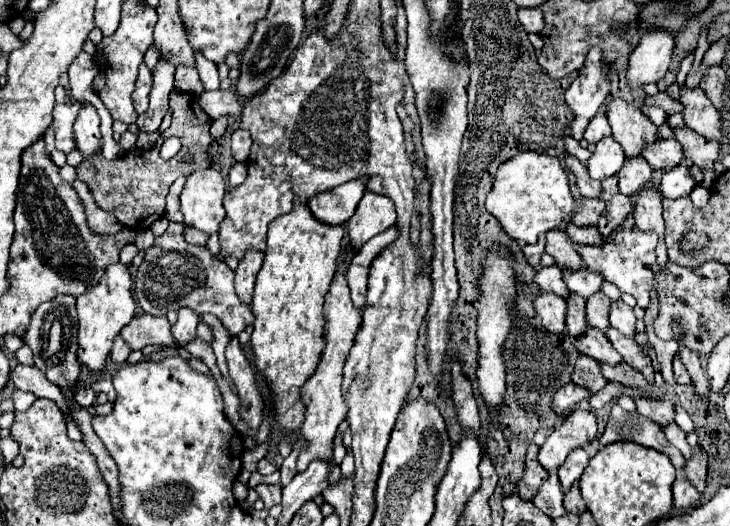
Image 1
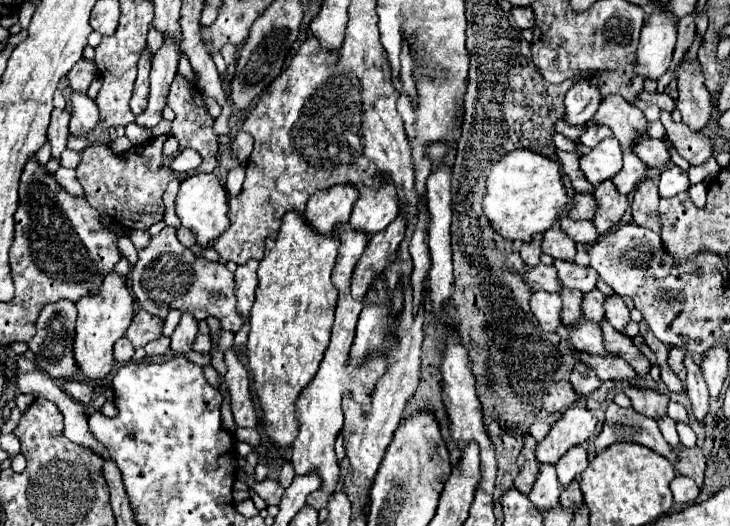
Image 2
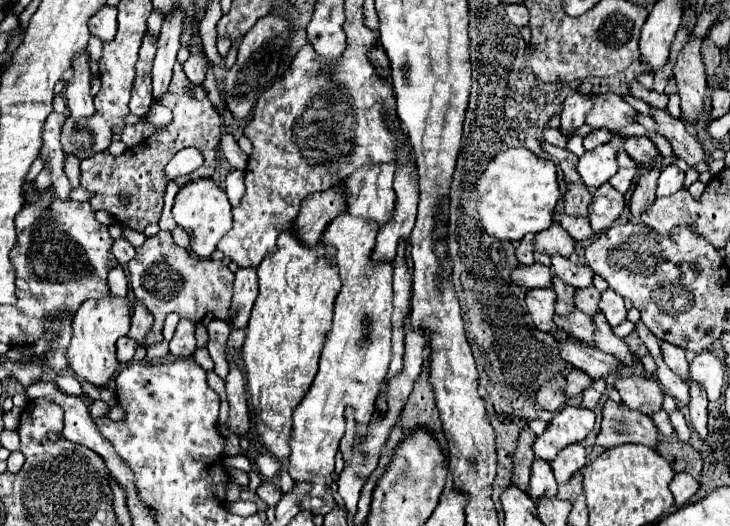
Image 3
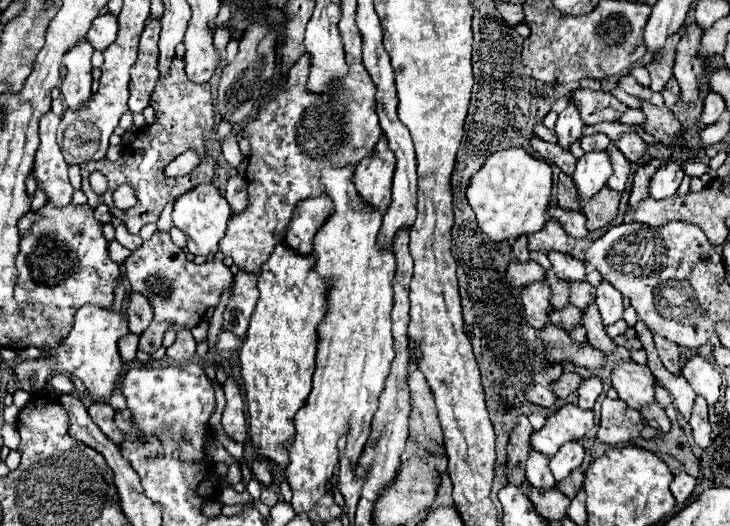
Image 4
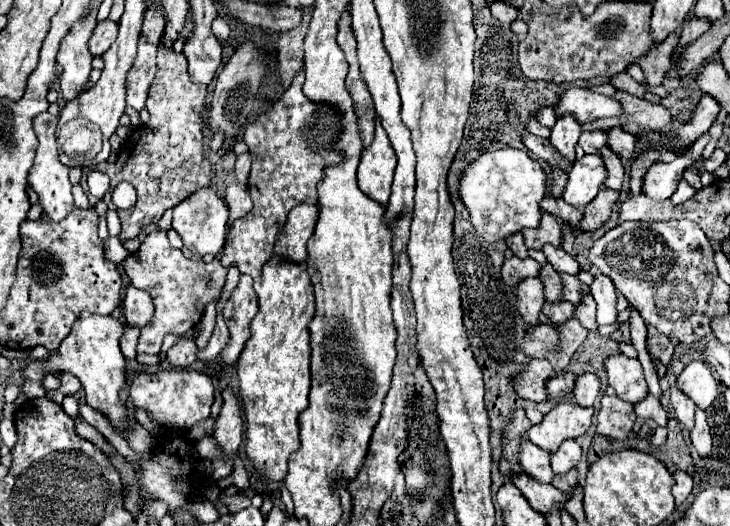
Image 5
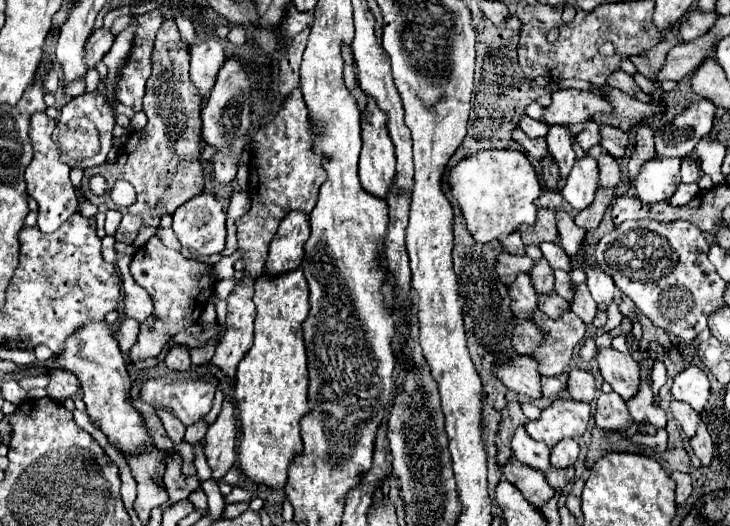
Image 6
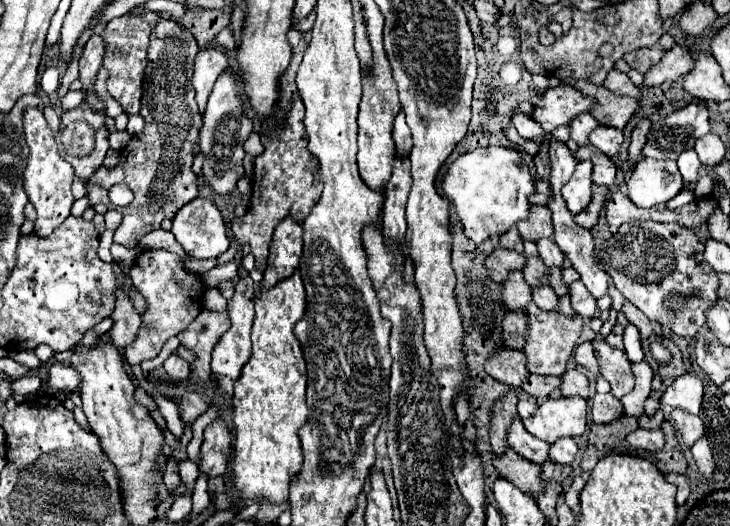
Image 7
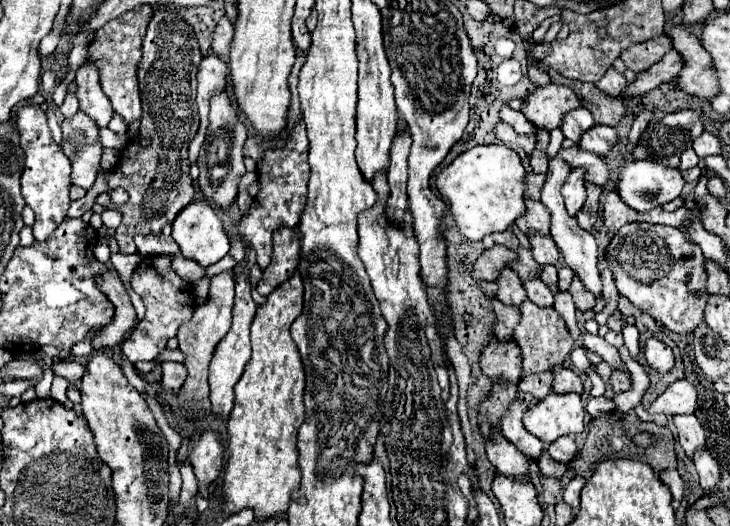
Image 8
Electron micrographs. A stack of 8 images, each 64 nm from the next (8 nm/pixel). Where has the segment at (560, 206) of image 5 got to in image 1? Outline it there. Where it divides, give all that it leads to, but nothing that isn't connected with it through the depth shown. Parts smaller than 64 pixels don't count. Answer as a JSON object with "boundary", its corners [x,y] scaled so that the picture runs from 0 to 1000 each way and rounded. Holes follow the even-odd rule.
{"boundary":[[[778,426],[775,430],[775,445],[786,460],[789,456],[797,456],[797,464],[808,464],[808,468],[819,468],[819,464],[827,460],[816,430],[789,430],[789,426]]]}

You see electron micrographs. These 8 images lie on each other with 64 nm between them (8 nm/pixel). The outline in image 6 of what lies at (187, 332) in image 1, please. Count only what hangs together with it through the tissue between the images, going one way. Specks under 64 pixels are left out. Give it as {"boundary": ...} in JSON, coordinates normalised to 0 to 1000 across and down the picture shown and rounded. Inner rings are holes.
{"boundary":[[[238,658],[238,662],[230,669],[225,692],[227,692],[233,703],[238,703],[238,707],[255,707],[255,703],[260,700],[258,665],[255,665],[252,658]]]}

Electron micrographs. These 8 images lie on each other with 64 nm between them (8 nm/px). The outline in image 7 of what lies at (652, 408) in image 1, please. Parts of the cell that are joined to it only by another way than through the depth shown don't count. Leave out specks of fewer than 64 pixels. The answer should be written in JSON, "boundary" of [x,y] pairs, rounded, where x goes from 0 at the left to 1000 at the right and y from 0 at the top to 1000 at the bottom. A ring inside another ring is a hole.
{"boundary":[[[819,643],[811,646],[811,662],[814,662],[814,673],[819,677],[825,715],[838,734],[838,749],[844,757],[858,753],[868,738],[868,711],[863,703],[863,684],[858,681],[858,673],[852,665],[836,662],[827,646],[819,646]]]}

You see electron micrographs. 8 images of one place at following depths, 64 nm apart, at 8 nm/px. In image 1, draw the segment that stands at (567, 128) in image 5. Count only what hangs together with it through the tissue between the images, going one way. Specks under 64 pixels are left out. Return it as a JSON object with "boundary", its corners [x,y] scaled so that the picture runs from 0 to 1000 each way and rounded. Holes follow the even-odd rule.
{"boundary":[[[811,91],[795,144],[775,171],[775,198],[786,221],[811,228],[836,179],[833,163],[833,133],[825,118],[825,99],[822,91]]]}

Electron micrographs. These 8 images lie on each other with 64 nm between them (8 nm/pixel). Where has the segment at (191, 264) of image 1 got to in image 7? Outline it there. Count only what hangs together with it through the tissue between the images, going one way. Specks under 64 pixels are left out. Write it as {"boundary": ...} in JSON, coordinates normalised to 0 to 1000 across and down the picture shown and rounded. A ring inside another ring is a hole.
{"boundary":[[[203,475],[186,490],[186,502],[178,513],[178,529],[184,548],[200,567],[203,589],[195,601],[195,616],[186,631],[186,650],[175,654],[170,665],[170,681],[175,692],[192,692],[197,684],[208,684],[219,673],[225,650],[244,631],[249,631],[274,589],[274,570],[279,563],[279,544],[274,525],[252,513],[247,487],[233,483],[227,475]]]}

